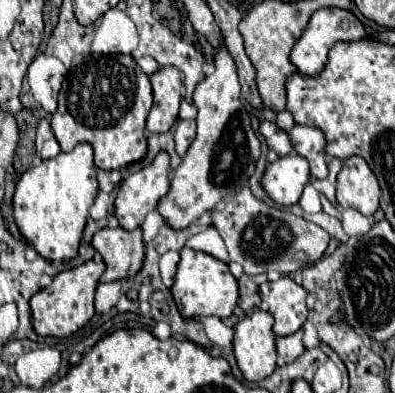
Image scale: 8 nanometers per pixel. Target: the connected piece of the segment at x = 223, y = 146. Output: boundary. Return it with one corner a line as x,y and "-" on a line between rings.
221,44
221,48
217,50
213,66
215,66
213,74
205,76
197,84
195,94
193,94
193,102
199,108
199,114
197,114
197,138
193,140
193,144
189,146
183,162
175,170
175,176
171,180
171,188
169,188
167,196
161,198
161,202
157,206
157,210
167,220
167,224
171,228
175,228
175,230
187,228
189,224
199,220
205,212
213,210
227,196
227,192
231,196
231,194
239,192
243,186
247,186
247,180
255,172
255,162
257,162
259,152
261,152
261,144
259,144
259,140
257,140
257,136
255,136
255,132
251,128
249,114
247,114
245,104
241,100
241,86
239,86
239,78
237,78
237,66
235,66
235,60
231,58
231,54
227,52
225,44

